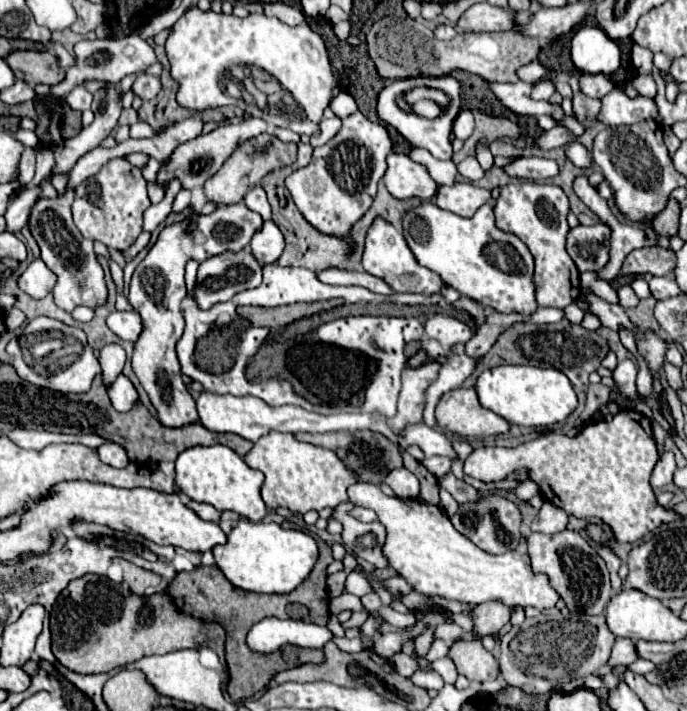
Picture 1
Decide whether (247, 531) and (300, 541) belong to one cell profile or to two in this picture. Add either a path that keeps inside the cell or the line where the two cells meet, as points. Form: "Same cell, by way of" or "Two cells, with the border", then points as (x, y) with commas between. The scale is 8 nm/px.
Same cell, by way of (273, 545)

